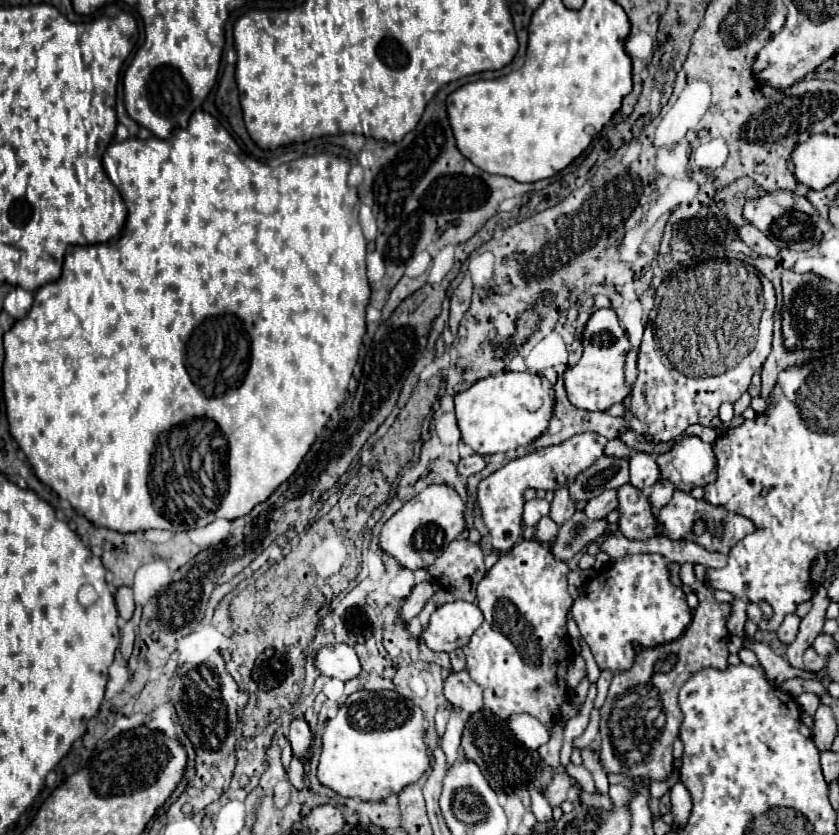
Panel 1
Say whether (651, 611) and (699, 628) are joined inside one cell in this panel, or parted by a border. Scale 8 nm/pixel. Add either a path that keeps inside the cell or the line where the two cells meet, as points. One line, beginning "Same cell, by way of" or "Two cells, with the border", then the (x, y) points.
Two cells, with the border (638, 649), (657, 647), (658, 645), (665, 645), (670, 641), (675, 641), (692, 622), (693, 611)

